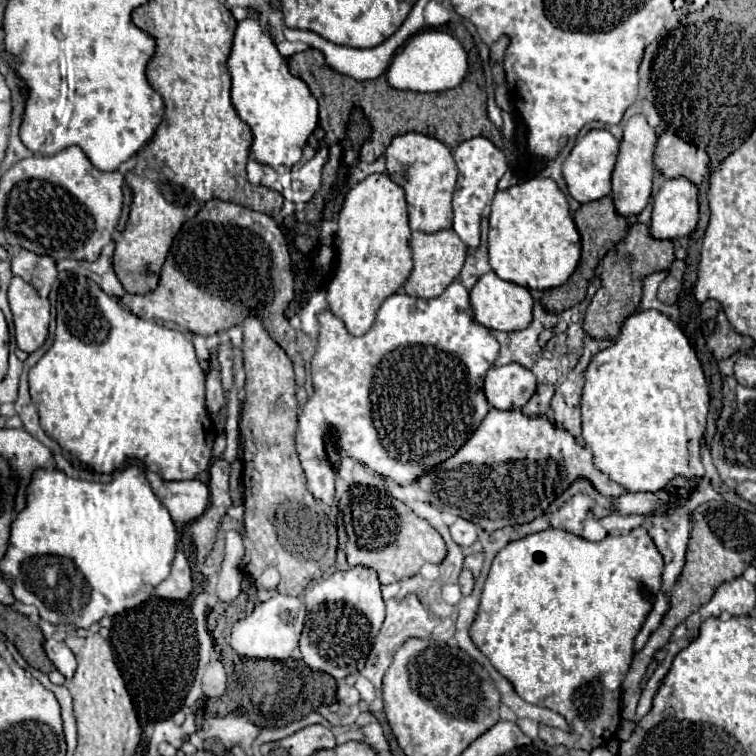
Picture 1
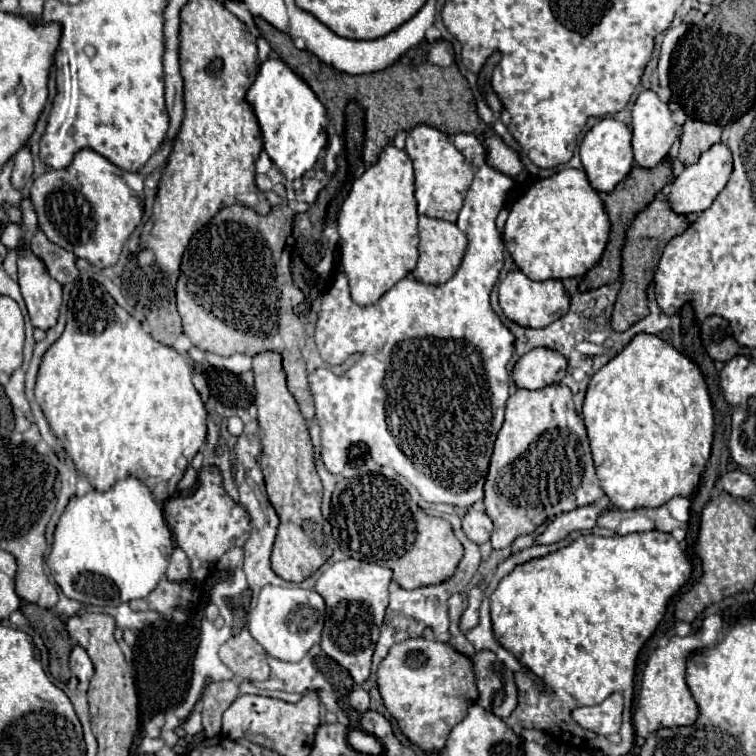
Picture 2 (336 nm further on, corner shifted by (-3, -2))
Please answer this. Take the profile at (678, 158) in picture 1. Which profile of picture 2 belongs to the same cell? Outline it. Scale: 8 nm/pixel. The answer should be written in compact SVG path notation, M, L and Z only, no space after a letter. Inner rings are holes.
M689 120L683 124L679 160L689 166L699 160L699 156L721 140L721 126L705 124L703 120Z

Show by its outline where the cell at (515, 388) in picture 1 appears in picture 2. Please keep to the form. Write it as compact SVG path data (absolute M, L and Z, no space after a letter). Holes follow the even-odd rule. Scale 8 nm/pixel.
M533 348L533 352L527 352L517 360L513 380L517 388L537 390L561 382L565 372L567 360L561 352L553 352L551 348Z

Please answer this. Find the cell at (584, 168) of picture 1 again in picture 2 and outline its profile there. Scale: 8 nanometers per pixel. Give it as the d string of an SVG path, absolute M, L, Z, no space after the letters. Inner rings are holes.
M603 118L599 120L583 138L579 146L583 168L589 176L589 182L599 192L611 192L619 182L625 180L625 176L633 168L633 152L631 152L631 128L619 120Z

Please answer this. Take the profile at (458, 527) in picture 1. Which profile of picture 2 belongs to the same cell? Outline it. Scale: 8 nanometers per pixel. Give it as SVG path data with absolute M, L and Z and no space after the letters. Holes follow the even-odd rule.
M469 508L463 516L463 530L469 540L473 540L475 544L483 544L493 532L493 522L485 512L475 512L473 508Z

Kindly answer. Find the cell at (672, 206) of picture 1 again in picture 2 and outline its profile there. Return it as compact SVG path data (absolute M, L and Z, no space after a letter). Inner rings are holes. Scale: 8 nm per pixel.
M723 142L713 144L707 152L701 154L699 162L693 166L685 166L685 170L673 180L669 204L677 214L691 214L691 212L703 212L711 206L711 202L717 198L717 194L725 188L729 176L733 172L733 156L729 152L729 146Z

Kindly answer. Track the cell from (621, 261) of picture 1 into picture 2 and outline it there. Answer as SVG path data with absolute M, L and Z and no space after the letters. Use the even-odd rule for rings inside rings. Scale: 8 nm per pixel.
M653 200L629 226L627 242L623 248L623 268L621 268L623 284L621 284L621 290L619 290L619 296L615 302L615 310L613 310L613 318L611 318L611 326L617 332L625 332L631 324L635 324L637 320L641 320L649 314L649 308L645 302L645 290L649 288L649 284L653 280L661 252L663 252L665 244L673 236L683 234L687 230L687 226L689 226L687 218L673 212L665 200Z

